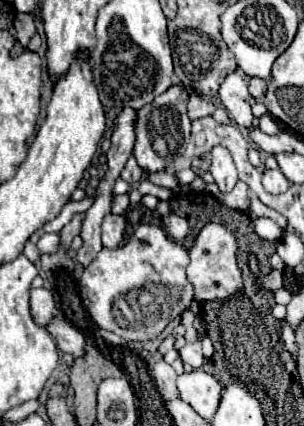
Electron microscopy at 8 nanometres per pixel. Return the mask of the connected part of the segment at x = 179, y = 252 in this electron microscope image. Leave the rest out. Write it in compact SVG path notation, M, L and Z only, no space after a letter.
M140 225L124 245L120 245L118 249L102 249L96 259L84 269L80 279L82 305L86 307L90 319L102 329L114 331L116 321L126 341L156 339L166 329L166 325L180 317L180 313L194 301L194 289L186 279L188 261L188 251L172 241L160 225Z

